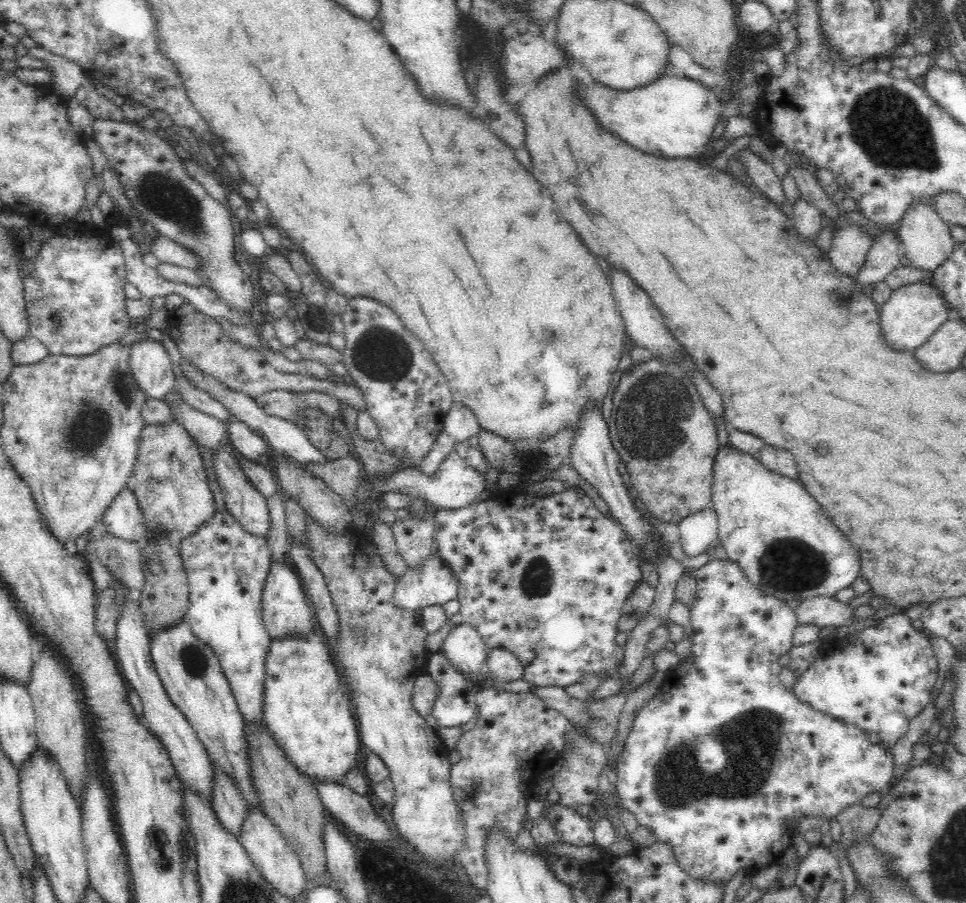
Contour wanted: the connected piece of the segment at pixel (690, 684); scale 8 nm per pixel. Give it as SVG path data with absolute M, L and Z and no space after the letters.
M711 555L709 561L700 566L694 575L698 586L696 598L689 609L693 645L687 657L674 668L668 685L663 685L658 694L638 711L630 735L627 736L624 751L616 764L616 788L622 808L634 814L639 826L652 830L656 841L672 846L679 865L692 878L725 885L738 870L745 870L746 874L751 875L765 866L777 864L782 853L792 846L792 835L797 833L800 818L834 818L848 806L859 804L859 800L863 799L866 793L888 787L897 771L889 748L883 744L872 744L867 738L867 731L812 709L807 702L798 700L794 693L780 683L778 674L782 667L778 658L788 653L793 646L791 640L795 628L799 625L796 613L788 607L785 600L762 592L746 578L737 563L729 558L719 560Z

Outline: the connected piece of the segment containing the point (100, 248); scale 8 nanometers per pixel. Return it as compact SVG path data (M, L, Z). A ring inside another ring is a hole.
M106 232L90 234L92 238L49 238L33 259L34 271L22 276L28 334L42 342L50 355L88 356L131 331L123 290L127 282L124 253Z

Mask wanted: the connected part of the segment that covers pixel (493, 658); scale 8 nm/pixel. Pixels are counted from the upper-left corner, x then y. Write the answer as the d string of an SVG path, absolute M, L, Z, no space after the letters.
M503 648L488 649L484 668L501 682L523 678L523 666L518 657Z

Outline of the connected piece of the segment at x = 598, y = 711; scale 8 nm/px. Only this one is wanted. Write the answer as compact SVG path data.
M541 686L533 690L533 693L542 699L548 707L554 708L570 723L570 727L575 729L586 729L591 738L598 740L602 747L608 750L612 746L612 740L618 734L618 720L622 714L622 708L626 702L627 694L620 692L614 696L600 699L599 702L582 702L566 694L565 687L561 686Z

